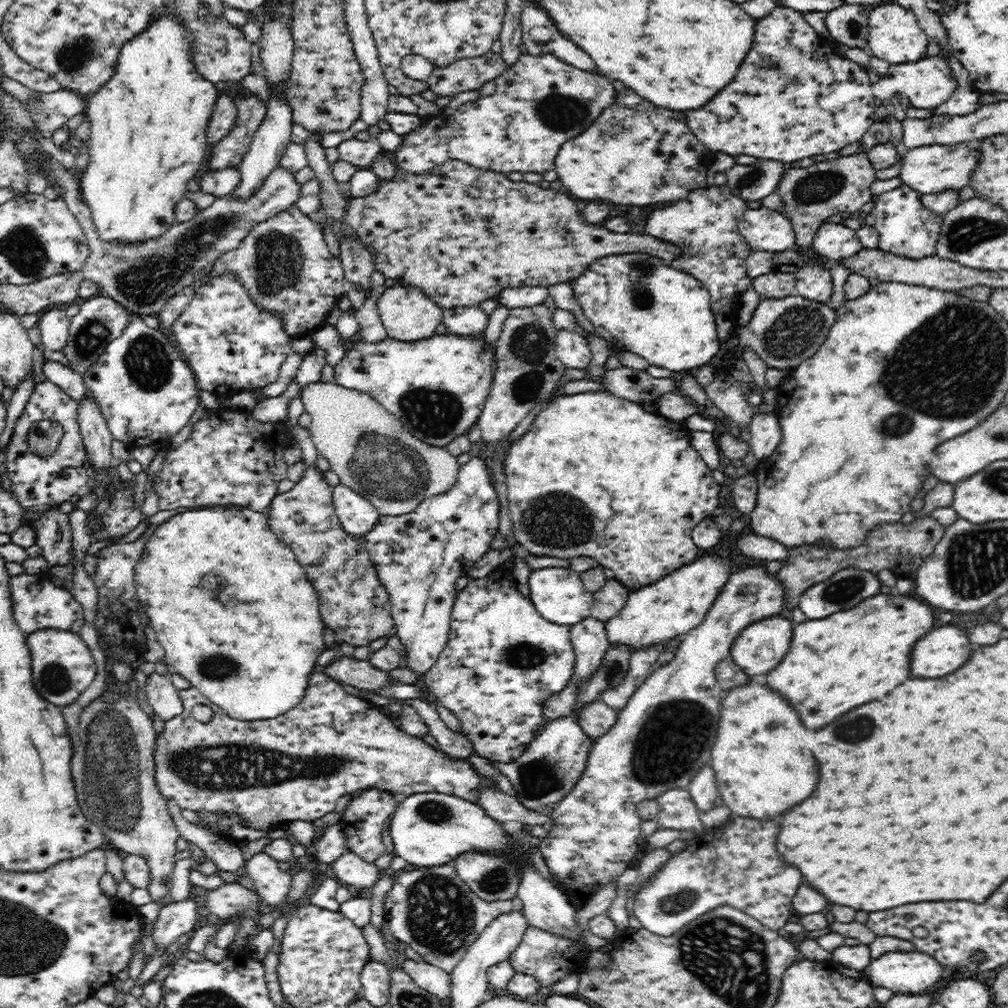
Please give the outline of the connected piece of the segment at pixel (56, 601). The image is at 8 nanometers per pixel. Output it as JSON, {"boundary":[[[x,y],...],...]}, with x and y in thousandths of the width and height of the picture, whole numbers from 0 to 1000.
{"boundary":[[[46,569],[10,571],[8,582],[10,582],[10,593],[13,599],[13,612],[23,629],[30,630],[46,624],[79,628],[84,620],[85,615],[79,598],[71,592],[69,586],[52,579]]]}

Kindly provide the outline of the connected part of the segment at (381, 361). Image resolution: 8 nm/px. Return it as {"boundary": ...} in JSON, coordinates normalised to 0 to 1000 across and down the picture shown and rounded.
{"boundary":[[[445,327],[406,340],[356,338],[330,364],[330,379],[366,391],[411,434],[438,444],[472,423],[487,386],[492,345],[492,339],[481,337],[480,330],[457,333]]]}

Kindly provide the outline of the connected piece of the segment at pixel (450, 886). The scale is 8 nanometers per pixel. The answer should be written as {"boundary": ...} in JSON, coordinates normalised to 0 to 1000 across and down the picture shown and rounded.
{"boundary":[[[444,856],[438,859],[405,860],[399,863],[391,870],[390,878],[382,887],[380,897],[381,913],[391,931],[398,938],[408,938],[417,948],[420,948],[424,955],[440,961],[442,965],[448,965],[450,959],[458,952],[463,940],[493,909],[510,903],[507,893],[484,894],[471,886],[468,887],[464,883],[464,878],[456,873],[452,862]]]}

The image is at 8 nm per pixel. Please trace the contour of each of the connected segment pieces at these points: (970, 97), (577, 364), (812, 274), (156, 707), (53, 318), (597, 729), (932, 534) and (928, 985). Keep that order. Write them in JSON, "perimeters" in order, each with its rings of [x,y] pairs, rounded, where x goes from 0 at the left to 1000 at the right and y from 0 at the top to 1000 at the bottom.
{"perimeters":[[[[939,58],[944,72],[950,80],[950,89],[944,92],[944,95],[933,103],[933,105],[926,108],[927,114],[938,113],[942,115],[962,113],[962,111],[968,111],[973,105],[970,104],[972,94],[974,91],[964,87],[962,83],[962,77],[960,71],[954,67],[955,63],[952,63],[948,58]]],[[[562,325],[552,327],[550,348],[563,365],[581,365],[587,355],[581,333]]],[[[798,263],[798,266],[789,270],[789,292],[798,296],[819,301],[826,291],[825,273],[821,267],[813,263]]],[[[153,668],[146,673],[143,684],[146,696],[151,700],[153,708],[164,717],[182,705],[181,695],[168,674],[168,669]]],[[[56,305],[44,309],[39,315],[41,339],[48,348],[60,348],[68,336],[70,315],[65,313],[64,305]]],[[[591,695],[579,701],[574,708],[574,717],[578,725],[587,732],[599,730],[613,714],[611,703],[599,695]]],[[[922,510],[916,514],[909,514],[903,520],[895,520],[892,517],[868,521],[868,524],[857,532],[857,538],[845,544],[827,544],[826,540],[820,538],[788,542],[781,545],[778,562],[771,567],[770,572],[779,581],[779,591],[782,596],[788,591],[794,591],[807,579],[819,575],[839,563],[858,565],[868,570],[875,565],[883,565],[891,574],[898,572],[908,575],[910,565],[921,552],[925,552],[937,528],[938,523]]],[[[880,944],[873,950],[864,952],[857,961],[856,969],[865,979],[877,979],[887,986],[917,986],[929,981],[935,972],[935,957],[915,944]]]]}

